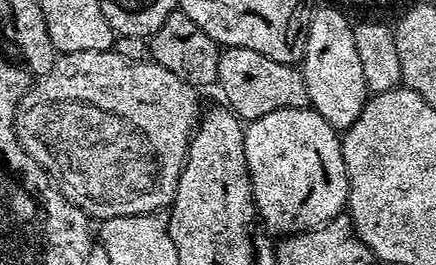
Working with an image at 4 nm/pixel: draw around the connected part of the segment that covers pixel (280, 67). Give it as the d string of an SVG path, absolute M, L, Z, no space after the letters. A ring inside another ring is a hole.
M224 48L217 63L217 89L223 92L226 108L236 117L250 123L269 115L269 111L282 109L306 109L311 104L302 72L294 65L277 63L258 51Z

